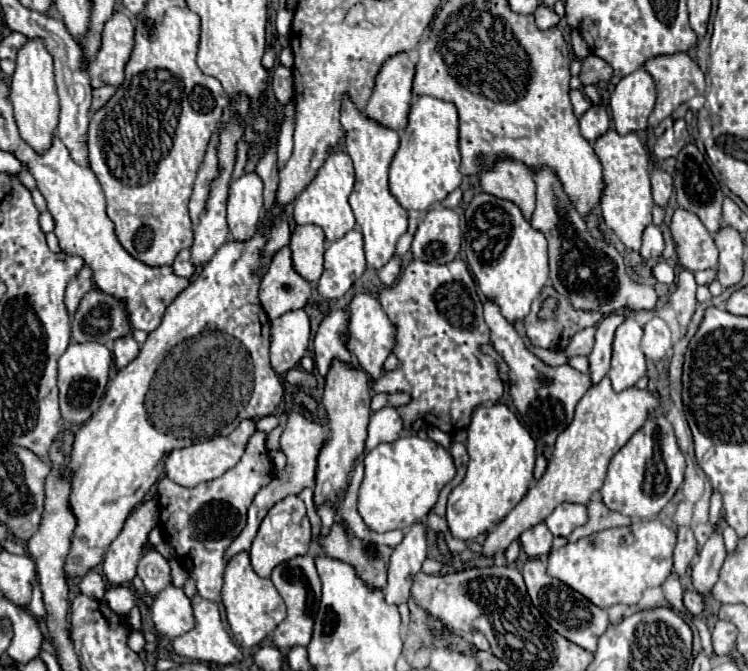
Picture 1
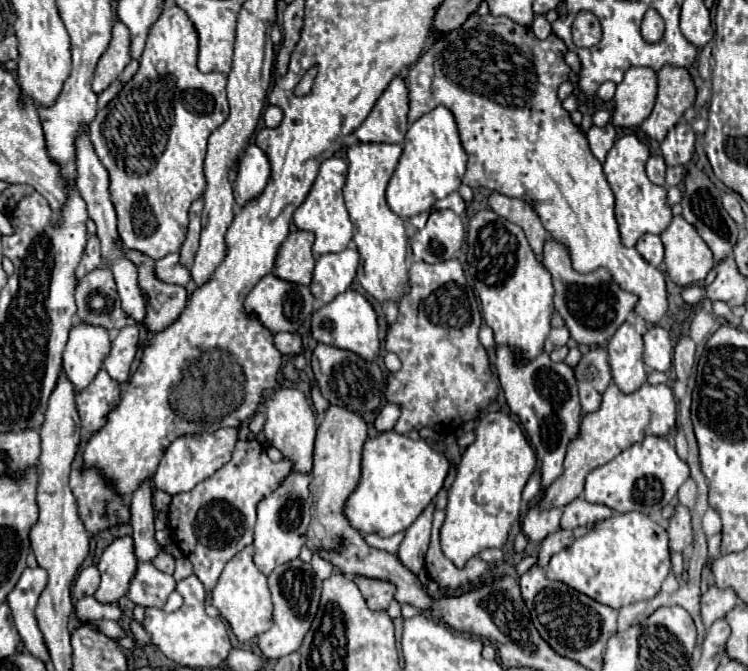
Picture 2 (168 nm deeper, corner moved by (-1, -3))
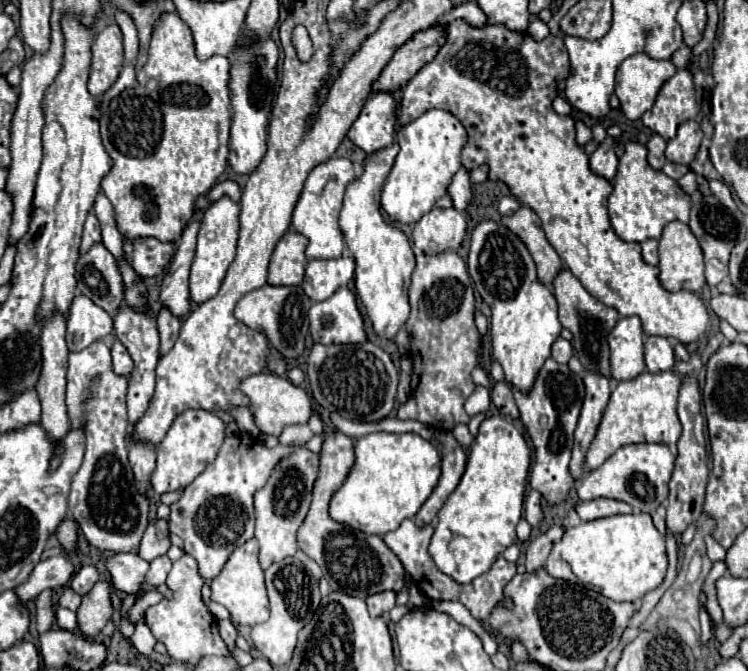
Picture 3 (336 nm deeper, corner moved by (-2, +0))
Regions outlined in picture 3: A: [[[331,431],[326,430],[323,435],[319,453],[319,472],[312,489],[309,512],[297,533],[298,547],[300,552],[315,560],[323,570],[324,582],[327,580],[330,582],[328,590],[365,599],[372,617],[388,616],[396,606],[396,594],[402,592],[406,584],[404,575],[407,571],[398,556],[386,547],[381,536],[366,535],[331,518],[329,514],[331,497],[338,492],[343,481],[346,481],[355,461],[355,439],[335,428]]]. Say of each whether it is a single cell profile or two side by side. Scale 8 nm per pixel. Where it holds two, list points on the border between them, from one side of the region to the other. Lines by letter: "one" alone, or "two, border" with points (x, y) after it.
A: two, border (396, 593), (392, 589), (382, 590), (370, 594), (365, 599)

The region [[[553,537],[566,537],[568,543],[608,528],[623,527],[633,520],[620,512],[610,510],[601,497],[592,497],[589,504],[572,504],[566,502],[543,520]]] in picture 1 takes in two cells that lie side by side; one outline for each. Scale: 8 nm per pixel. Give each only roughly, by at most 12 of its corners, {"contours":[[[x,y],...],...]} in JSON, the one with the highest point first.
{"contours":[[[601,497],[587,504],[587,521],[577,526],[568,543],[633,520],[610,510]],[[566,502],[543,520],[553,537],[587,521],[587,505]]]}

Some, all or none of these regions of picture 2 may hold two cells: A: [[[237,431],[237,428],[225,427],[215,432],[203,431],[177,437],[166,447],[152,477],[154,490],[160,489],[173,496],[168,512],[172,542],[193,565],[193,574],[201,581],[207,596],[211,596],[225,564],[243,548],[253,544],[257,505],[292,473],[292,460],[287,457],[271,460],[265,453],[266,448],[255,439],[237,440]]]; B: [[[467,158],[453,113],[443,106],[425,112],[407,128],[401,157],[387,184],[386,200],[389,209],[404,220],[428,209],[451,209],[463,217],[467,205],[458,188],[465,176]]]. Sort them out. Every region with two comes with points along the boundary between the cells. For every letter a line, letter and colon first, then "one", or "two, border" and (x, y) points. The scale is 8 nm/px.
A: two, border (237, 440), (233, 444), (229, 458), (219, 468), (189, 490), (173, 496)
B: two, border (457, 191), (453, 190), (443, 198), (440, 198), (432, 208)

